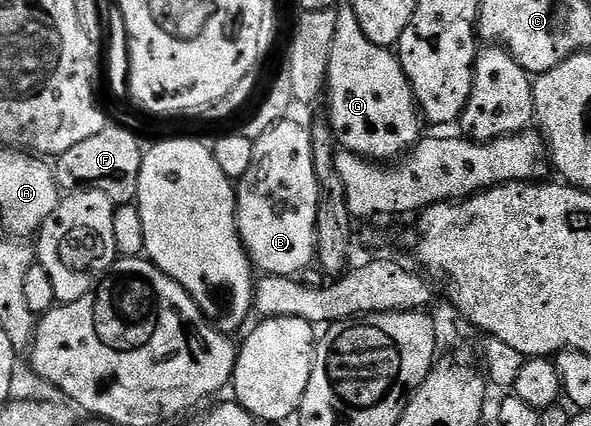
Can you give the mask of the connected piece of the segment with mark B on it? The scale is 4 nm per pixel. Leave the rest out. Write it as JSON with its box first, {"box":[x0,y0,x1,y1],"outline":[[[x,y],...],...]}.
{"box":[236,119,319,276],"outline":[[[293,119],[279,121],[270,131],[253,140],[254,159],[236,185],[236,226],[253,266],[263,274],[297,276],[316,259],[319,183],[314,169],[309,130]]]}

